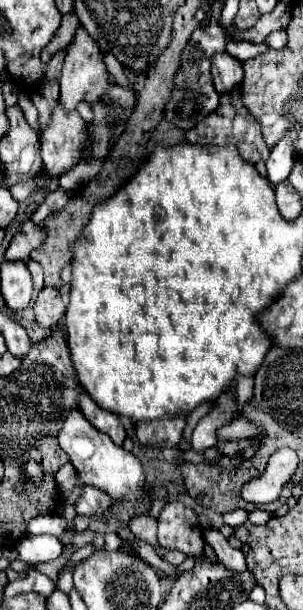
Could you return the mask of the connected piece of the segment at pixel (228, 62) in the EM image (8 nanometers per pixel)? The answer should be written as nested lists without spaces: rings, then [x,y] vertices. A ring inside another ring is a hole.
[[[226,52],[212,56],[212,78],[218,94],[230,94],[244,80],[242,62],[238,62]]]

